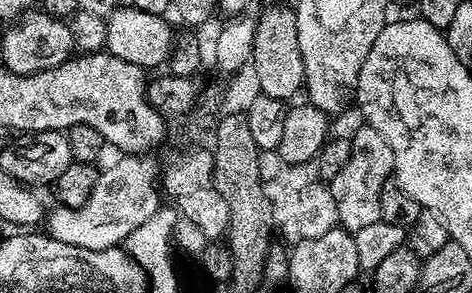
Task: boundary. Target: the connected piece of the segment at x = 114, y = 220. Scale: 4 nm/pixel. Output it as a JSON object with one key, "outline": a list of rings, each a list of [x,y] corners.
{"outline":[[[122,154],[117,158],[118,161],[115,162],[111,168],[102,168],[98,173],[98,181],[96,186],[92,190],[92,194],[88,198],[88,202],[79,204],[77,208],[68,208],[65,206],[54,206],[54,209],[49,209],[48,215],[44,220],[44,228],[49,236],[56,238],[60,242],[68,242],[72,246],[84,246],[84,250],[108,250],[109,248],[117,248],[128,238],[128,234],[132,234],[132,230],[136,230],[136,226],[144,226],[144,222],[148,222],[148,218],[152,218],[152,214],[156,214],[160,207],[160,201],[158,201],[158,192],[160,196],[160,164],[157,164],[153,160],[153,155],[150,154]]]}

